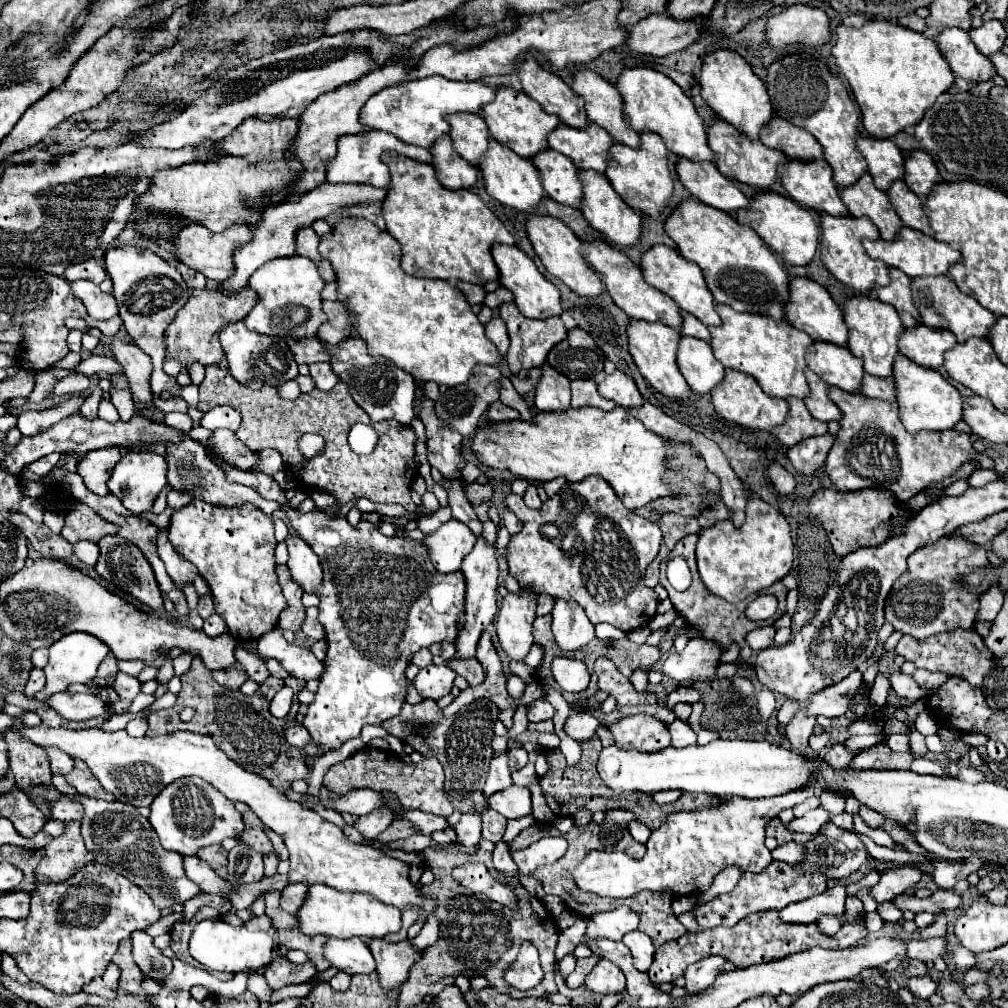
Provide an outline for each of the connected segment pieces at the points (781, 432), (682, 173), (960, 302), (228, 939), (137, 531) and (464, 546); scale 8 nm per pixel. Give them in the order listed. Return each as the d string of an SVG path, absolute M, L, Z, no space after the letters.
M788 398L788 404L790 404L790 412L786 422L772 430L772 434L786 448L792 448L796 442L802 442L806 438L828 434L828 424L812 418L802 398Z
M680 158L676 172L694 198L708 206L714 206L716 210L734 216L738 210L748 208L750 204L750 200L734 186L734 182L722 176L712 162L690 162L686 158Z
M924 276L924 278L914 278L914 280L912 280L912 294L914 294L914 304L916 304L916 308L918 308L920 314L922 314L922 322L926 324L926 320L934 320L934 322L928 324L928 326L932 326L932 328L946 328L946 330L954 332L960 344L966 342L968 338L974 338L974 336L976 336L976 338L988 338L992 324L996 324L996 316L994 316L990 310L982 308L972 296L960 292L960 288L956 286L956 282L954 282L952 278L948 278L948 276Z
M202 920L190 938L190 954L208 970L220 972L254 972L272 962L274 938L268 932L250 932L244 926L232 926L224 920Z
M96 508L96 514L100 514L108 522L116 524L118 526L118 534L124 536L126 540L130 540L132 544L136 544L140 548L144 558L150 562L162 592L168 592L168 590L174 588L170 576L166 574L164 562L160 560L160 556L156 552L156 526L154 524L150 524L146 518L140 518L140 516L116 514L110 508Z
M448 520L424 540L434 568L442 574L460 570L462 558L472 550L476 536L458 520Z

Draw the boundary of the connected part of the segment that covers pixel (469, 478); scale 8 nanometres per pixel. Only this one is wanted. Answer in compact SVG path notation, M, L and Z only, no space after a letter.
M466 462L464 470L462 470L464 484L468 484L468 482L474 482L474 480L476 480L480 474L482 474L482 470L480 470L480 464L476 464L476 462Z

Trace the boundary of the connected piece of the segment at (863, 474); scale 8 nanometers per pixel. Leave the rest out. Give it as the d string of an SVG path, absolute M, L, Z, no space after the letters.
M830 388L830 398L842 410L842 430L828 452L826 472L834 488L840 492L880 488L892 492L896 500L906 502L930 484L954 476L968 460L976 460L978 468L994 468L994 460L980 454L964 432L948 430L918 432L914 436L908 434L900 420L896 402L874 400L862 394L842 392L840 388Z

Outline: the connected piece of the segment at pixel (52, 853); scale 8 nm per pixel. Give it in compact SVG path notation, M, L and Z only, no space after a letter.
M66 822L66 830L62 836L52 838L46 846L46 856L36 868L38 882L58 882L70 878L80 866L94 860L86 850L84 840L80 836L80 822Z

